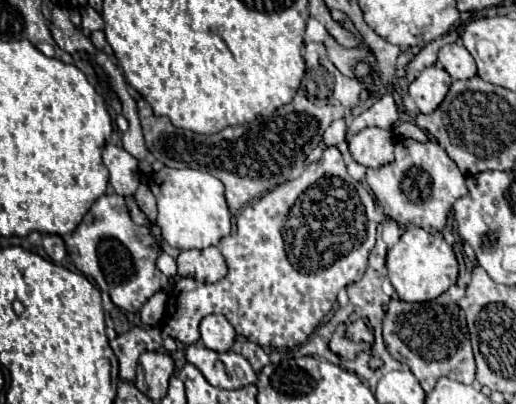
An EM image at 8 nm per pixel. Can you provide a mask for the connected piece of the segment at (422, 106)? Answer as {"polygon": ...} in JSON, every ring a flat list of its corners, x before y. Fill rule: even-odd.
{"polygon":[[434,64,420,72,420,76,410,84,408,94,416,102,422,114,430,114,444,100,450,84,452,84,452,78,448,76,448,72,442,66]]}

